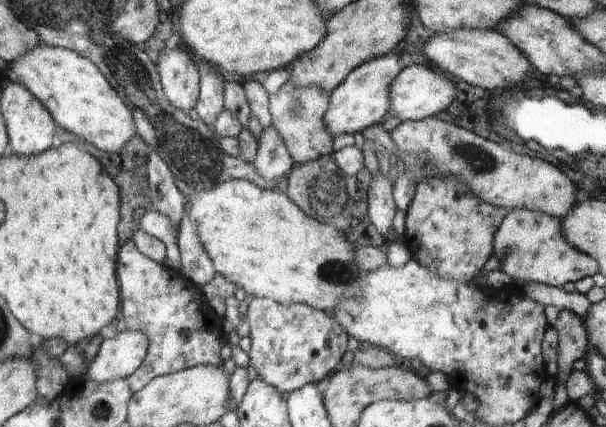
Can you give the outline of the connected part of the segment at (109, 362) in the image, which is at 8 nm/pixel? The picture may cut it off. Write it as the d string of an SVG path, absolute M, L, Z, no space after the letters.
M125 328L114 338L104 338L87 376L95 382L127 378L142 365L148 346L149 339L140 330Z

